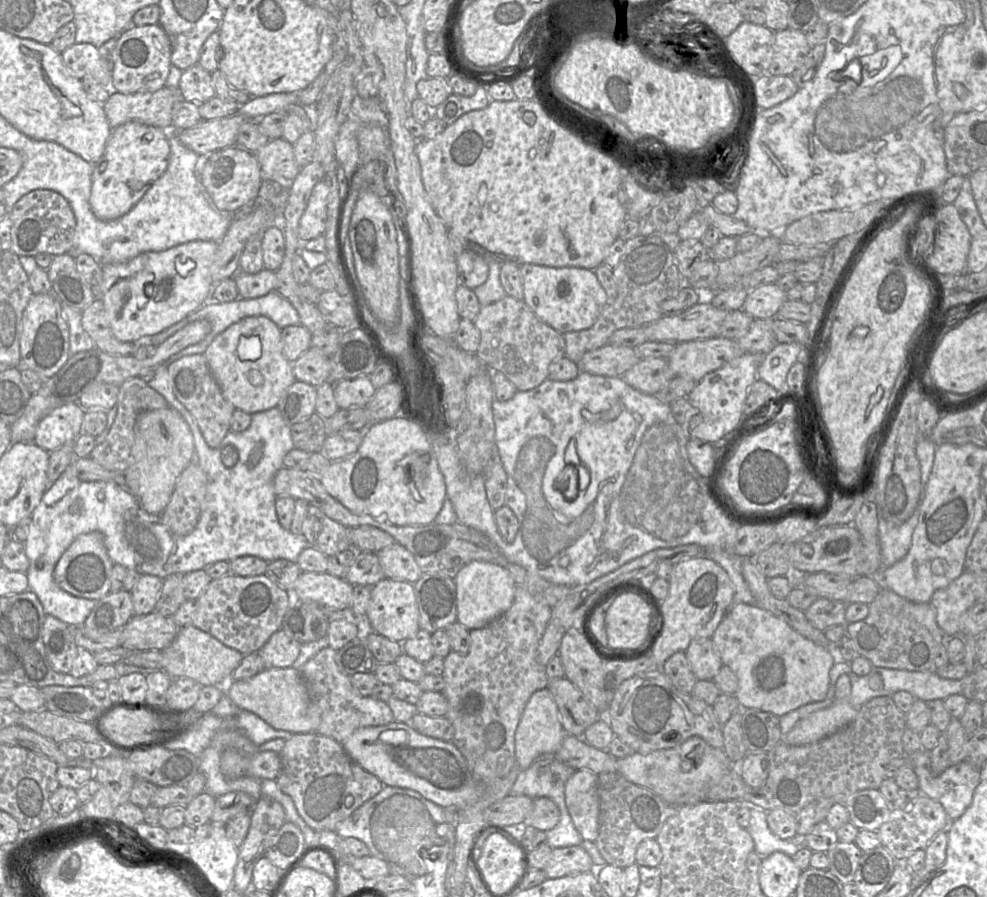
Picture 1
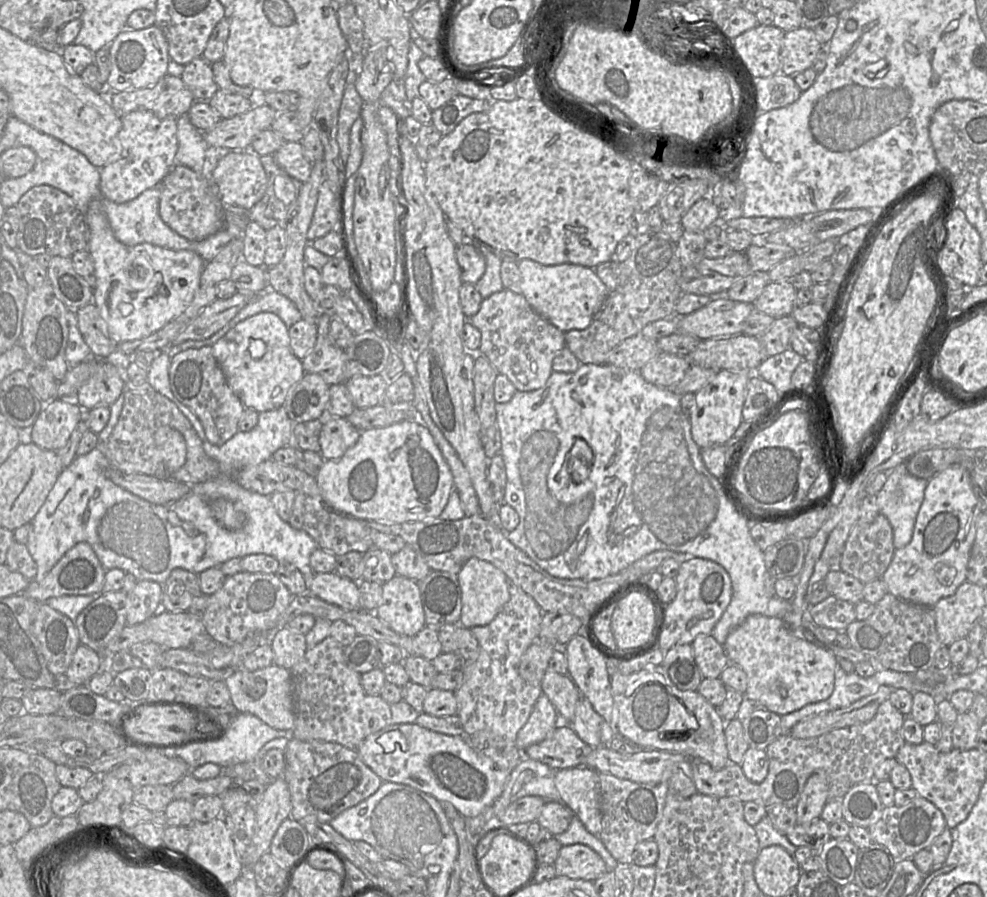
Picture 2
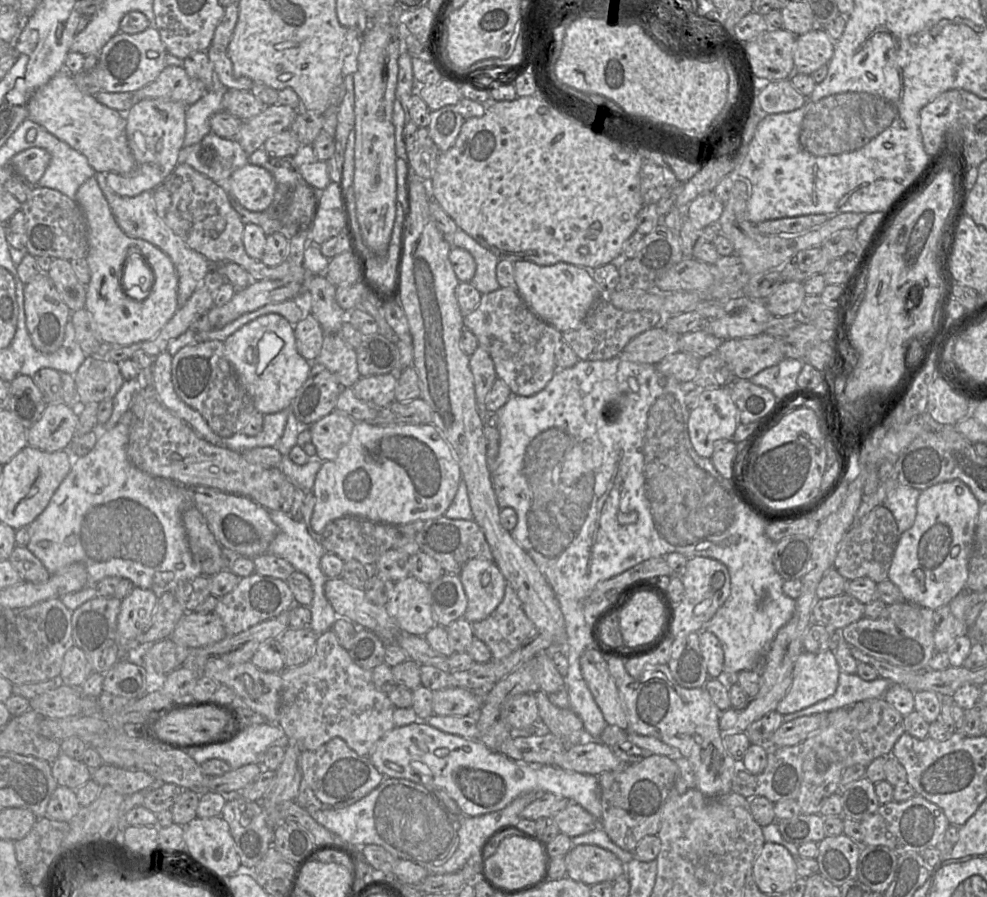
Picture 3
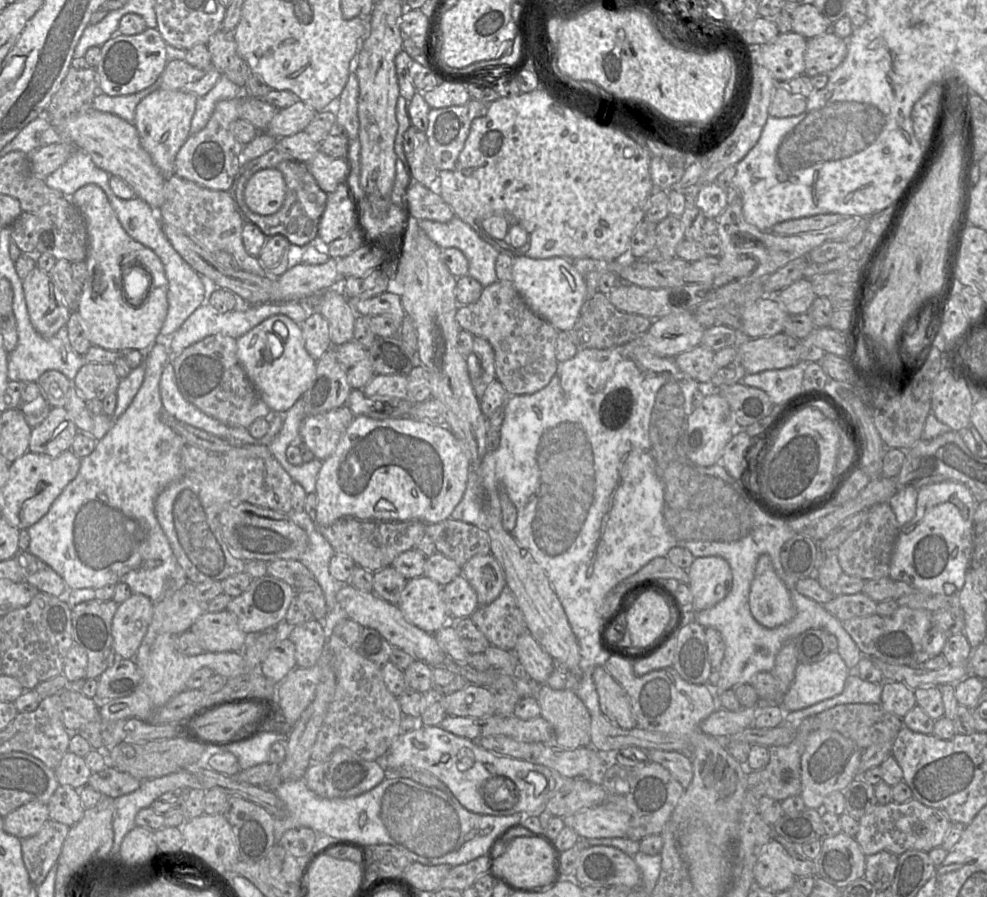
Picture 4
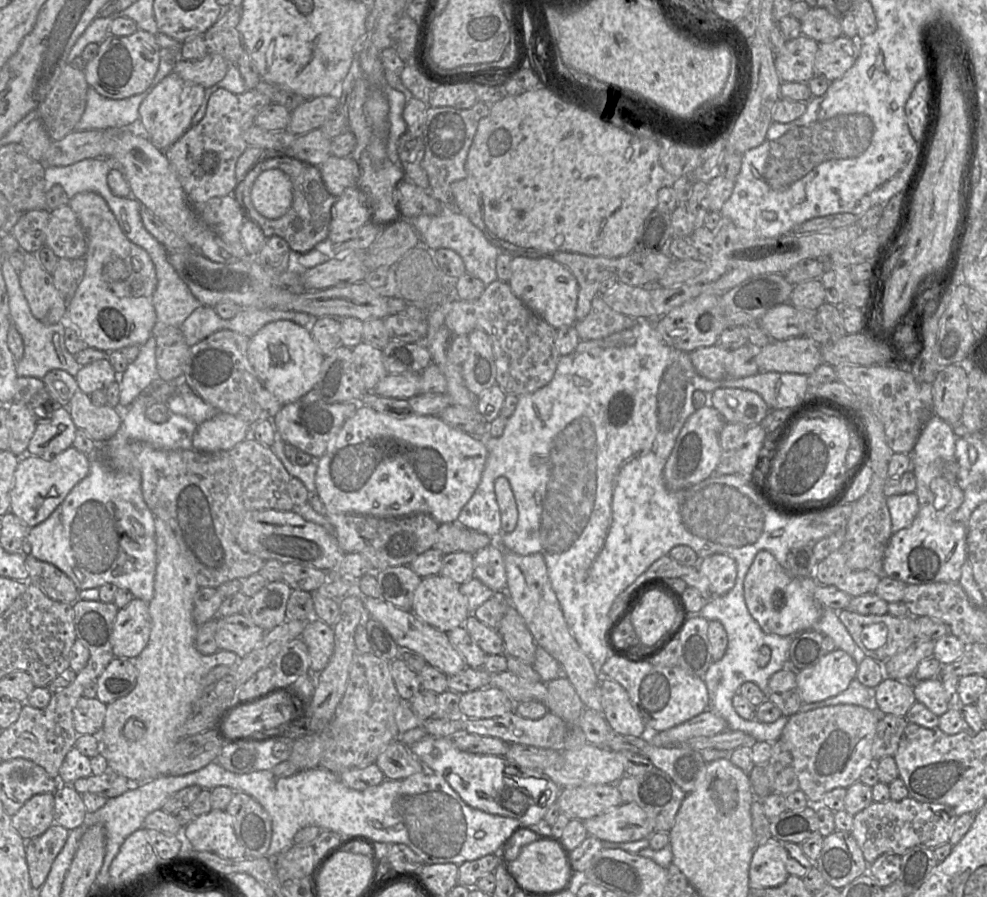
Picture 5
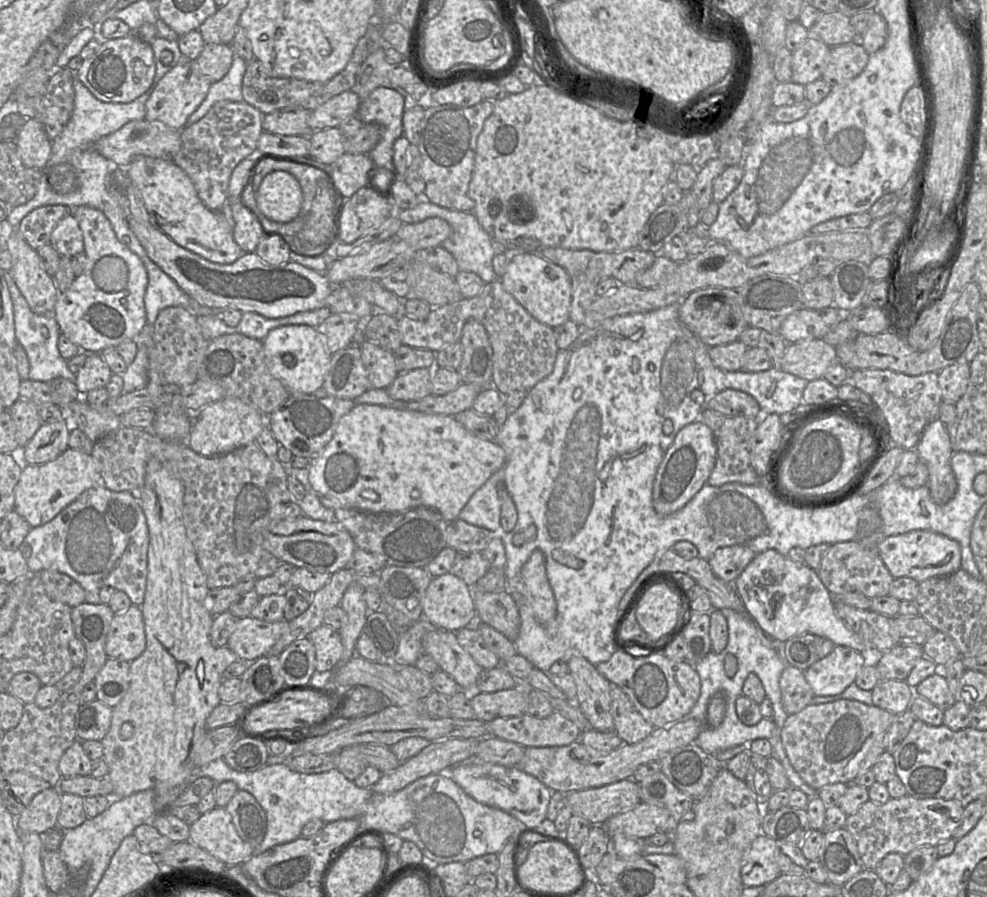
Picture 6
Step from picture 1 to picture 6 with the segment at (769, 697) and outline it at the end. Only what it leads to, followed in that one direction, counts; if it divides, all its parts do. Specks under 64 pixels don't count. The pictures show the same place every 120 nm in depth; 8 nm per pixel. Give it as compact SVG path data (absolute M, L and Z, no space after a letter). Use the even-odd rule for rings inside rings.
M835 645L824 658L804 671L814 696L832 696L842 693L854 683L865 665L863 655L849 647Z

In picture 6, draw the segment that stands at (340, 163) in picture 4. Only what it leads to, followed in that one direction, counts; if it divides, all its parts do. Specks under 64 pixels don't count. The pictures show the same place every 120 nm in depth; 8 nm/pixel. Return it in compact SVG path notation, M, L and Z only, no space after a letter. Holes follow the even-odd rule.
M344 153L330 165L330 178L343 199L353 196L359 189L367 187L367 173L374 168L369 154Z

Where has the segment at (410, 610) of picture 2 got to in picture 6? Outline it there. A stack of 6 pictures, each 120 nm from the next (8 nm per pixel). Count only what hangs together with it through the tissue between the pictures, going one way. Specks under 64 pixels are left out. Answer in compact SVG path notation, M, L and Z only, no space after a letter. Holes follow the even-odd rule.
M452 573L433 577L423 598L423 617L438 629L456 632L475 623L474 591Z

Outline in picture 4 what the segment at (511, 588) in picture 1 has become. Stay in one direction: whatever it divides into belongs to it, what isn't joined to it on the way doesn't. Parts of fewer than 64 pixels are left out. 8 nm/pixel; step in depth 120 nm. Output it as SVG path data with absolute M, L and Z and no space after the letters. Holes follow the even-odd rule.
M492 554L473 556L462 574L474 589L479 606L493 602L506 586L504 572Z

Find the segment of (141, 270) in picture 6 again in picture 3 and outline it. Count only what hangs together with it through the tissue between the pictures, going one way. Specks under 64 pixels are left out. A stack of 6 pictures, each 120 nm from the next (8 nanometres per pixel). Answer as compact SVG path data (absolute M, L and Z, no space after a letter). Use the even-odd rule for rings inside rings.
M94 177L89 178L80 186L80 188L78 189L78 191L76 193L75 201L81 207L81 209L84 213L85 219L86 219L86 223L87 223L88 251L87 251L86 259L87 259L89 270L90 270L90 281L89 281L89 284L87 285L87 295L86 295L85 308L90 312L90 314L95 322L96 329L97 329L97 332L98 332L98 335L99 335L101 341L103 343L111 343L111 344L118 344L118 345L131 345L134 343L143 342L143 341L147 341L147 340L154 338L160 332L160 330L168 323L168 321L173 317L173 315L178 310L178 301L177 301L178 275L177 275L176 269L175 269L171 259L169 258L169 256L167 254L165 254L158 247L156 247L156 246L152 245L151 243L149 243L145 240L142 240L142 239L130 238L121 230L121 228L117 224L117 222L111 212L110 206L109 206L103 192L101 191L100 187L97 183L96 178L94 178ZM132 254L140 254L143 257L143 259L145 260L145 262L149 265L149 267L151 268L151 270L154 274L154 283L153 283L153 286L152 286L151 291L148 296L147 295L140 295L140 293L136 293L136 290L140 289L139 286L133 286L132 288L125 290L124 275L123 274L125 271L125 266L126 266L126 262L128 260L128 257L130 257Z

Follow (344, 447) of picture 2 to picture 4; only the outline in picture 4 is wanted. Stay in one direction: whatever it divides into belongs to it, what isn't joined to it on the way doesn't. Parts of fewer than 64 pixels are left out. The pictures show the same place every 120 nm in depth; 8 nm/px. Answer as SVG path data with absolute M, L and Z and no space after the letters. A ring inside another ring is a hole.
M347 405L308 415L300 426L300 440L313 452L316 459L324 461L335 451L354 417Z

